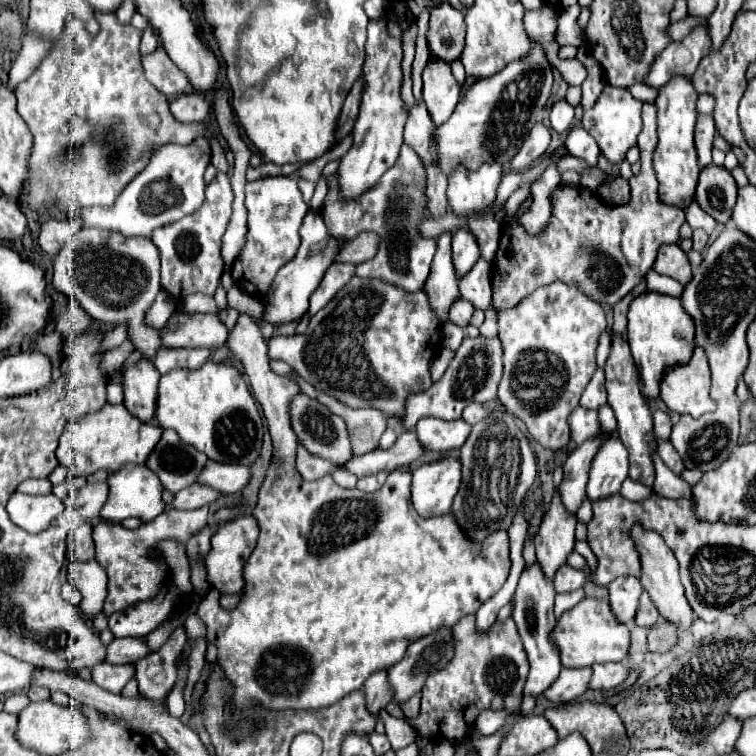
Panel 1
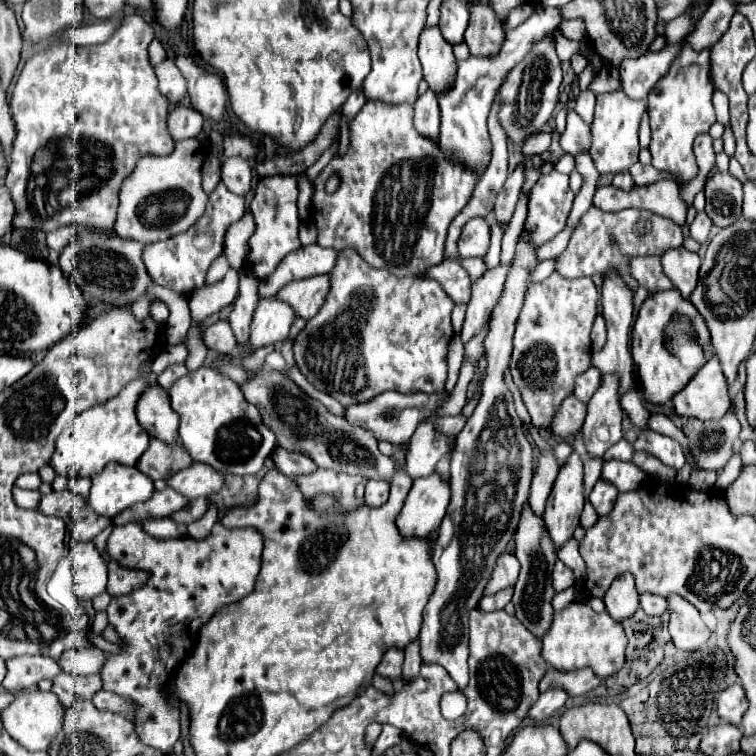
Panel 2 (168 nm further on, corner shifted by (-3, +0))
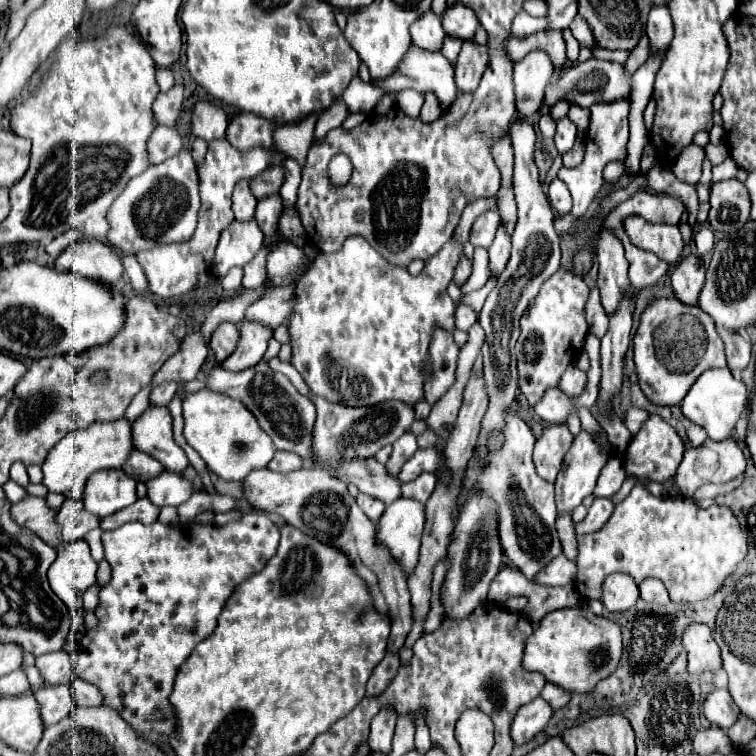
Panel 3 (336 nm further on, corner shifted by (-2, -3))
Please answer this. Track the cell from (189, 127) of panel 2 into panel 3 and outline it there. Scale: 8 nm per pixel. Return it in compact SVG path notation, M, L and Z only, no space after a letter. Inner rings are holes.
M158 125L156 133L152 133L152 139L148 141L150 151L150 163L158 165L166 161L172 155L178 155L178 151L184 147L184 139L176 127Z

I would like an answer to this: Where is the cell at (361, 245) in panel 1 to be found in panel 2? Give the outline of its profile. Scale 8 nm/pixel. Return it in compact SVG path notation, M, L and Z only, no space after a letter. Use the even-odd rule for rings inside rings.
M319 244L301 246L297 252L285 256L285 260L275 268L273 274L269 274L265 280L259 282L259 300L273 296L279 288L293 280L327 274L327 270L333 268L337 258L337 252L331 248L323 248Z

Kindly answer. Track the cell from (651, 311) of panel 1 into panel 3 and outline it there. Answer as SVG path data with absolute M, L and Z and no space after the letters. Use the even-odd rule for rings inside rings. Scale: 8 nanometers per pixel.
M670 297L652 301L642 313L638 331L634 335L634 363L638 373L638 385L654 405L680 405L692 383L706 369L726 367L726 357L724 357L724 343L716 333L710 315L700 311L700 307L696 305L684 305L676 297Z

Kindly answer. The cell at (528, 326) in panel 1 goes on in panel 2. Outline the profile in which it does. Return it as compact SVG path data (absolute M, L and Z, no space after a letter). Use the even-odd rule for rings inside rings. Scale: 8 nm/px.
M557 272L527 290L513 340L511 376L521 390L535 428L551 426L561 400L573 392L575 376L591 366L589 332L599 312L597 302L599 292L591 278L567 280Z

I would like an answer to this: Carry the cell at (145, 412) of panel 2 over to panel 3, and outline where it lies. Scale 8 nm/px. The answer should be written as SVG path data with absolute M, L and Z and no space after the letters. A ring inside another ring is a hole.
M148 407L132 425L132 439L138 451L144 451L164 463L168 471L182 473L188 465L184 451L172 437L172 415L168 407Z

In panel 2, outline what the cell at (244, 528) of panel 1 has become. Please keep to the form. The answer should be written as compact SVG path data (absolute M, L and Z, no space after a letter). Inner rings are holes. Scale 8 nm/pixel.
M135 522L113 528L107 540L107 554L111 554L111 558L117 560L123 568L143 570L149 574L149 578L141 588L135 588L133 592L115 596L111 600L107 608L107 616L121 638L119 646L123 652L107 654L109 660L105 660L105 668L101 668L99 674L101 674L101 680L105 680L103 684L105 690L115 692L117 696L129 698L133 704L137 704L133 726L143 744L149 744L151 748L157 748L165 754L171 754L173 744L179 740L179 708L169 706L167 680L179 668L179 664L189 656L189 652L193 652L195 648L193 640L197 640L199 630L211 620L213 612L253 592L255 578L261 568L261 552L263 552L261 532L257 532L255 528L229 530L219 522L203 540L195 540L191 536L161 540L147 534L143 526Z

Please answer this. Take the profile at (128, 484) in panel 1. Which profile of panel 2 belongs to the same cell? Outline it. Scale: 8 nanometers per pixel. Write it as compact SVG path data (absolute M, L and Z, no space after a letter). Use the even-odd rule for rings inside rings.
M117 462L107 464L97 476L91 478L91 494L87 504L99 514L113 518L135 502L145 502L153 494L153 480L139 472L135 466Z

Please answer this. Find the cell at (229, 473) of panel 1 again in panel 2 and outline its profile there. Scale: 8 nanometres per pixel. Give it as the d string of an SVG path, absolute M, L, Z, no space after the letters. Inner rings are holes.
M193 462L189 468L183 468L181 472L173 474L165 484L175 492L187 496L187 500L195 500L199 496L211 498L211 494L217 494L223 486L223 478L211 466Z

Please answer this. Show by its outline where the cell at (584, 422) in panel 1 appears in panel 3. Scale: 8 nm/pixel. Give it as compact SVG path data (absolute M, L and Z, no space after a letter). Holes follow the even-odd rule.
M588 333L588 339L584 343L586 353L590 355L590 371L588 371L588 391L584 391L584 395L570 399L566 397L560 389L552 389L544 393L544 399L540 399L540 403L536 403L534 413L546 421L546 423L566 423L568 415L580 407L592 409L592 405L596 403L596 379L600 379L600 365L598 365L598 349L600 349L600 339L594 337L592 333Z

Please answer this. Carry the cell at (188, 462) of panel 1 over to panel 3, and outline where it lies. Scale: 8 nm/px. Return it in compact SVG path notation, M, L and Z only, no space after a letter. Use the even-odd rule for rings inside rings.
M134 449L132 455L128 457L128 463L124 463L124 471L128 475L132 475L132 479L146 483L148 479L154 479L160 473L164 473L164 467L162 467L162 463L158 463L150 455Z

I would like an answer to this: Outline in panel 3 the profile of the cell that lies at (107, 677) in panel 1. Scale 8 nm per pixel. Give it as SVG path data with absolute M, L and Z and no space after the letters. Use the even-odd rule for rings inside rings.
M70 685L40 687L34 691L34 697L38 699L38 703L42 703L42 719L44 719L46 727L64 719L74 707Z

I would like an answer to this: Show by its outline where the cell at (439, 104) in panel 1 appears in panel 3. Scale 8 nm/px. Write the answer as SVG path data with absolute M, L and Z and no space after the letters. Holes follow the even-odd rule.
M428 13L424 15L424 19L418 19L414 25L412 25L412 43L418 47L418 49L424 49L424 51L440 51L442 49L442 43L444 43L444 29L440 25L440 17L434 15L434 13Z

